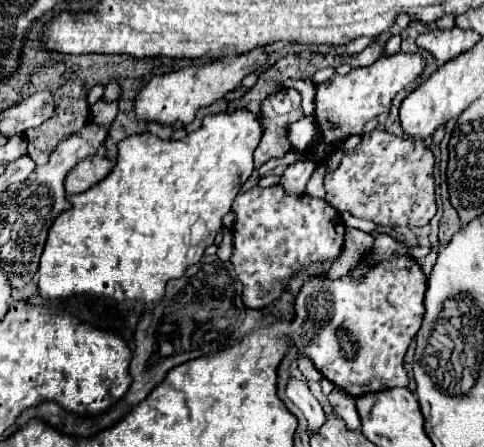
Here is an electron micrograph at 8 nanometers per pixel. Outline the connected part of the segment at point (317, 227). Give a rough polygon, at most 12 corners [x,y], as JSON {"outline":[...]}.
{"outline":[[281,186],[237,194],[231,264],[243,304],[337,258],[345,224]]}

